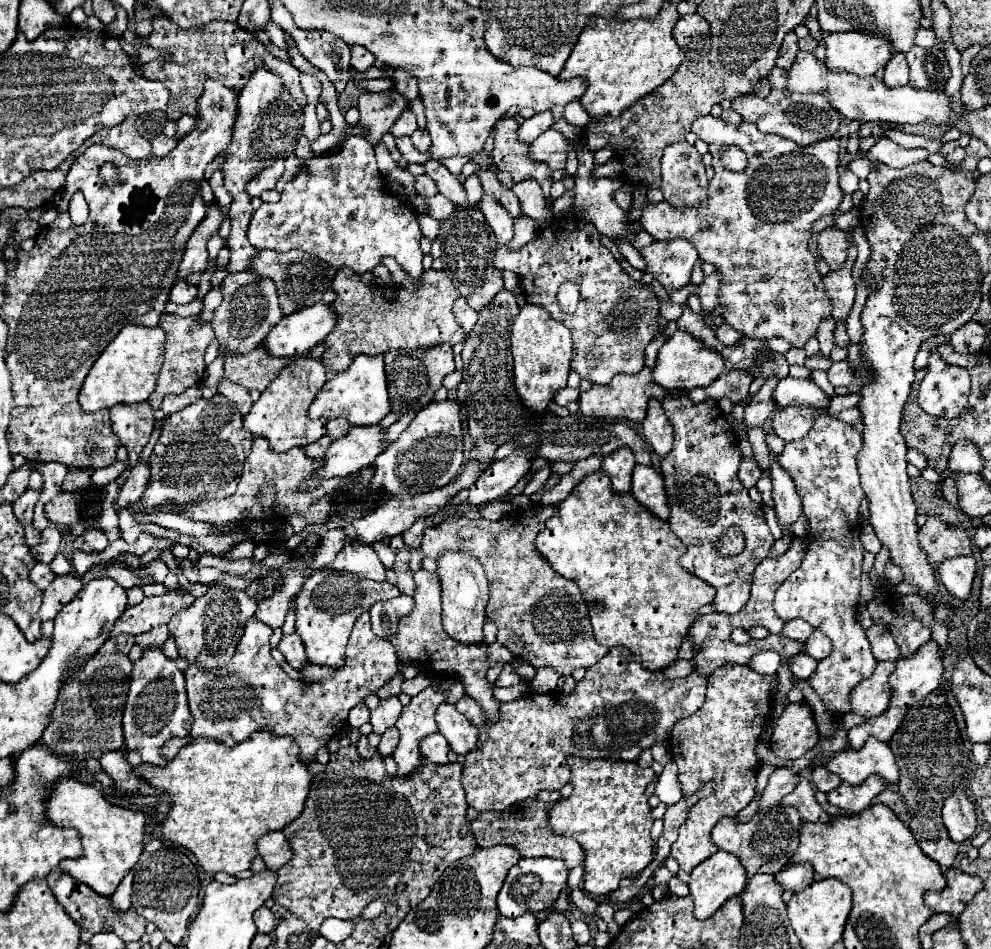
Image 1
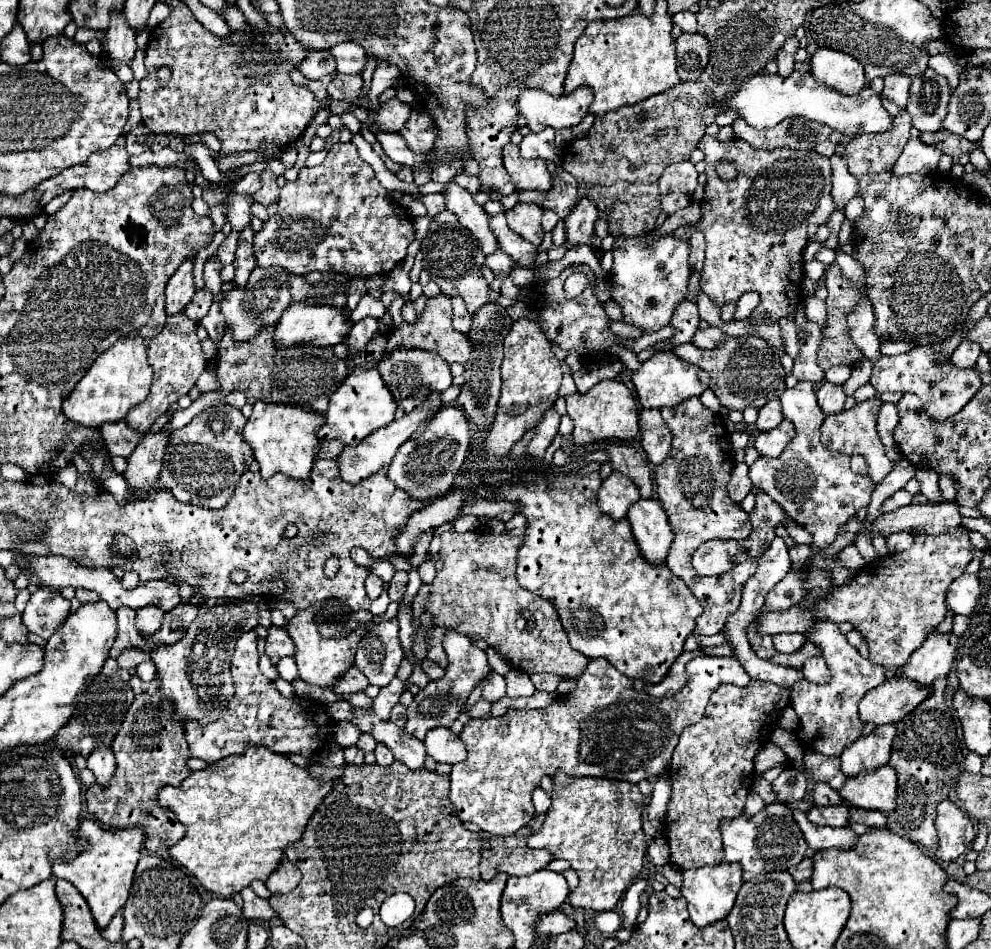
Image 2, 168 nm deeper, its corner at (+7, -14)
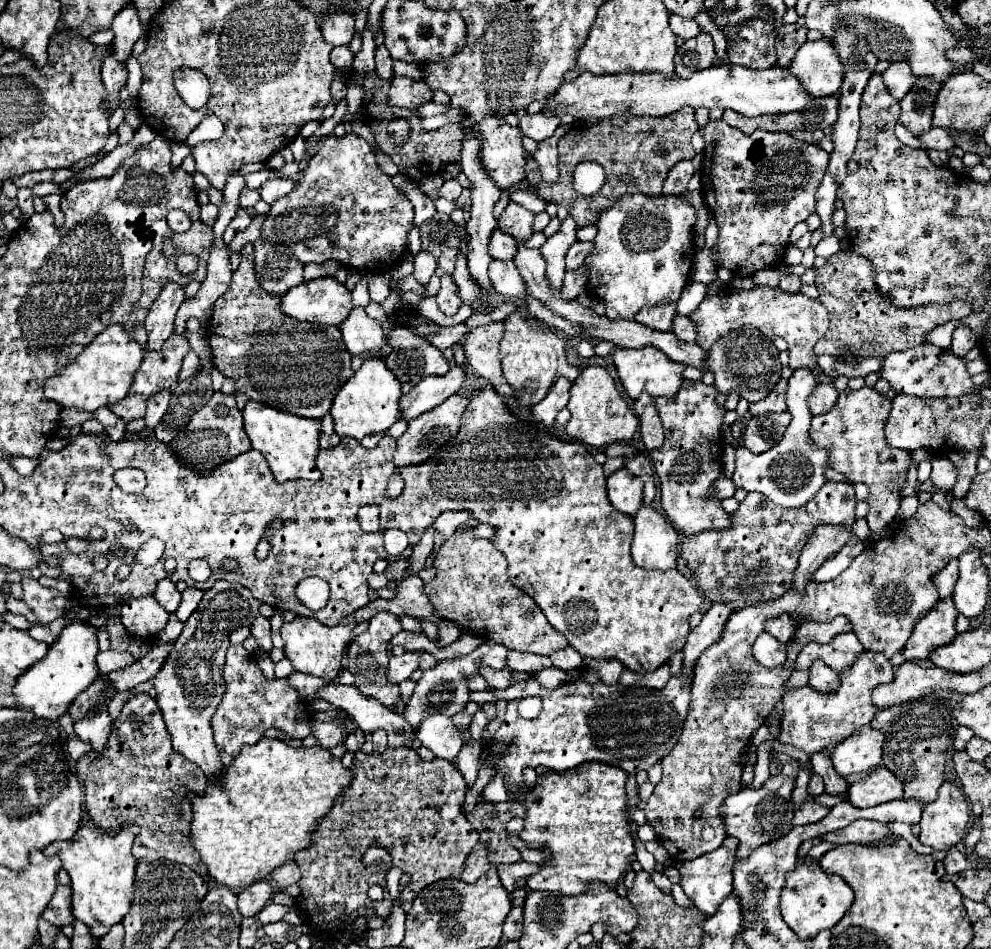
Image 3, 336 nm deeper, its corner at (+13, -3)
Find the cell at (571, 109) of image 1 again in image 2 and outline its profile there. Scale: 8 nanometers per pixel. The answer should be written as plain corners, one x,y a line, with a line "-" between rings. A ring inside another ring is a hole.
587,115
587,119
583,119
579,125
571,127
571,133
573,133
573,139
579,139
579,137
585,137
593,125
593,119
595,115

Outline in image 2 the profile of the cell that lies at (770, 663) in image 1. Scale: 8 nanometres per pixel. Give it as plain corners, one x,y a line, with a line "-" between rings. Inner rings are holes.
696,656
687,663
685,687
673,697
655,699
647,693
637,693
633,689
633,683
625,675
621,675
607,659
591,659
587,669
589,671
585,671
585,675
577,679
577,689
573,693
555,697
553,703
545,709
517,709
509,711
503,717
487,717
485,721
471,719
471,723
463,727
461,741
467,745
469,755
463,763
453,765
449,775
451,803
455,805
455,811
463,823
471,821
479,825
481,831
487,831
491,835
513,835
533,819
531,793
535,787
539,787
541,777
553,777
557,769
574,771
574,777
605,777
629,783
659,777
671,765
671,755
677,747
681,731
703,717
707,701
717,685
725,681
745,687
751,681
747,671
733,656

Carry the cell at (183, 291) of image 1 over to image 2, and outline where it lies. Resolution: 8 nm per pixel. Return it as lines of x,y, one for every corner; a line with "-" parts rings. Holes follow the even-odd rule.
199,289
199,291
195,293
193,301
189,303
189,307
185,307
183,313
185,313
189,319
193,319
195,323
199,323
199,321
209,313
211,303
213,303
213,293

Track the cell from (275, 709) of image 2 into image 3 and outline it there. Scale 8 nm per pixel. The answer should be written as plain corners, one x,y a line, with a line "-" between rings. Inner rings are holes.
241,644
229,646
223,678
227,682
227,692
211,718
211,728
215,734
215,744
229,756
237,756
245,744
259,742
269,728
277,728
289,738
299,740
311,734
311,712
309,706
299,698
297,690
287,686
283,678
267,680
259,670
255,656
249,654

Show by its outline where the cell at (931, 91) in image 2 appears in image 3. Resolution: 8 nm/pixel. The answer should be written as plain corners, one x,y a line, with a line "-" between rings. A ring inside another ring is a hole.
919,76
913,84
913,88
907,92
907,96
901,100
901,116
899,122
907,126
913,136
919,136
927,130
931,130
931,118
933,118
933,102
939,94
941,82

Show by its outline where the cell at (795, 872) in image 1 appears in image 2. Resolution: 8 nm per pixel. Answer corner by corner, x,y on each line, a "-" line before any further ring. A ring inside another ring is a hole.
805,857
799,865
791,867
789,871
791,871
791,875
797,879
797,883
809,881
809,879
811,879
811,873
813,873
813,861
811,861
811,857

